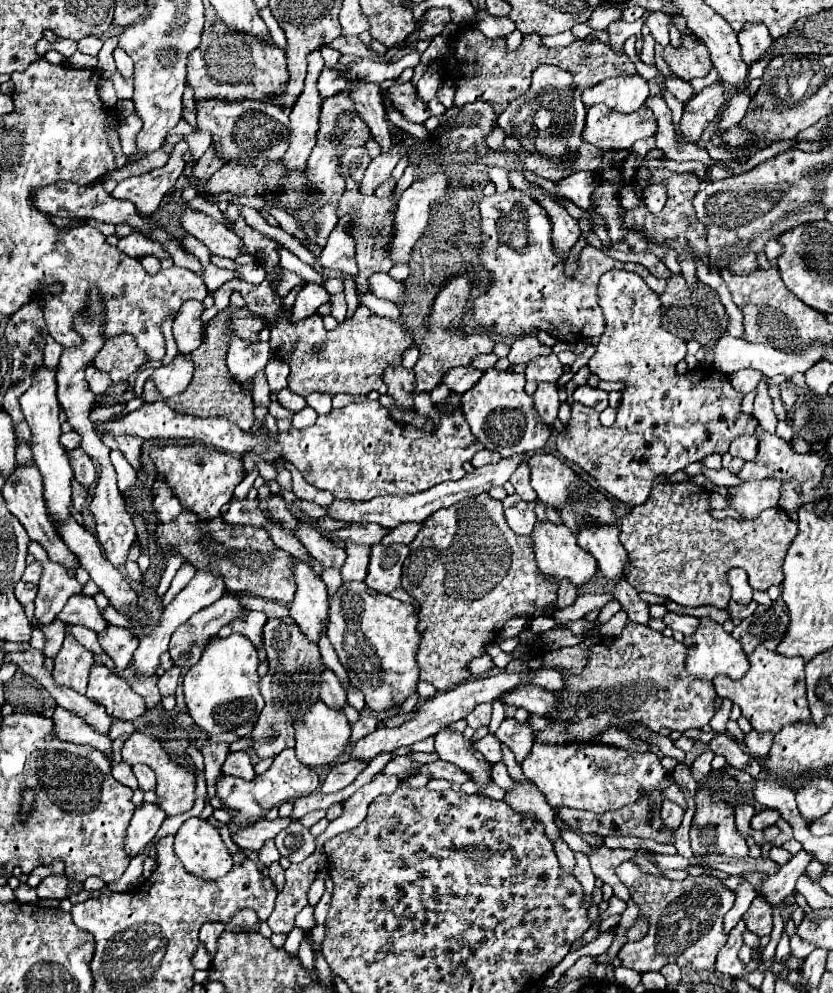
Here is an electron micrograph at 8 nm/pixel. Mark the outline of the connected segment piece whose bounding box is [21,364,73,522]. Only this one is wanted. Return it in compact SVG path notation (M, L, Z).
M45 364L35 366L33 372L33 382L29 390L21 396L21 410L25 414L25 420L31 428L33 434L33 458L35 464L43 476L43 486L45 486L45 504L47 512L55 522L67 520L69 514L69 504L71 504L71 480L73 472L69 466L69 458L65 454L65 448L59 444L61 436L61 424L59 424L59 402L57 402L57 382L55 382L55 368L47 368Z

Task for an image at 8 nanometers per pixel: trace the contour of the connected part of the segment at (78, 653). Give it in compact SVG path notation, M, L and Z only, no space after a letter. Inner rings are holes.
M65 636L63 648L55 658L55 668L53 668L53 678L67 686L73 688L79 694L85 694L87 690L87 676L93 666L93 654L79 646L73 636Z

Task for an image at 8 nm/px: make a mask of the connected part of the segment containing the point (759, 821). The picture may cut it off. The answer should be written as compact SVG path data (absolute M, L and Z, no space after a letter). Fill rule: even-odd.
M767 810L767 812L761 812L761 814L755 814L751 818L751 828L753 830L765 830L769 826L773 826L781 816L777 814L777 810Z

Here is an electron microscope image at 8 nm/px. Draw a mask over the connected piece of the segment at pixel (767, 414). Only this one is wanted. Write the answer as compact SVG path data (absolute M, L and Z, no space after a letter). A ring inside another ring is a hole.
M763 376L761 382L757 386L757 396L755 396L755 410L753 410L755 418L759 420L759 424L763 426L763 430L775 432L777 426L777 416L773 414L773 402L767 394L767 376Z

